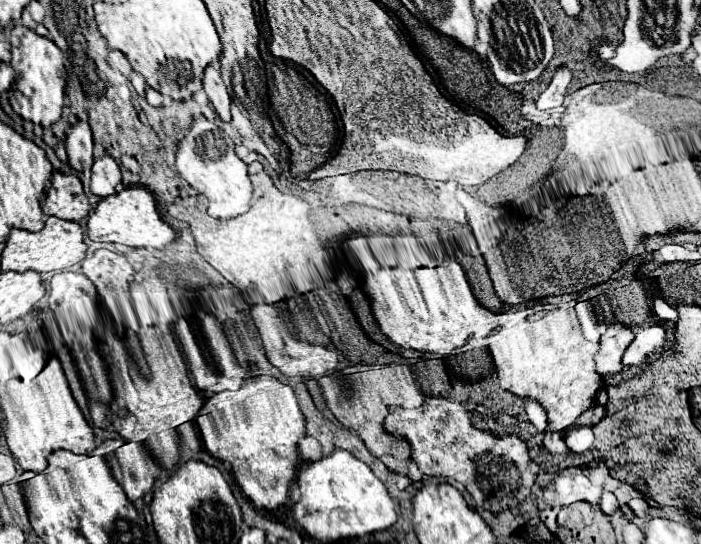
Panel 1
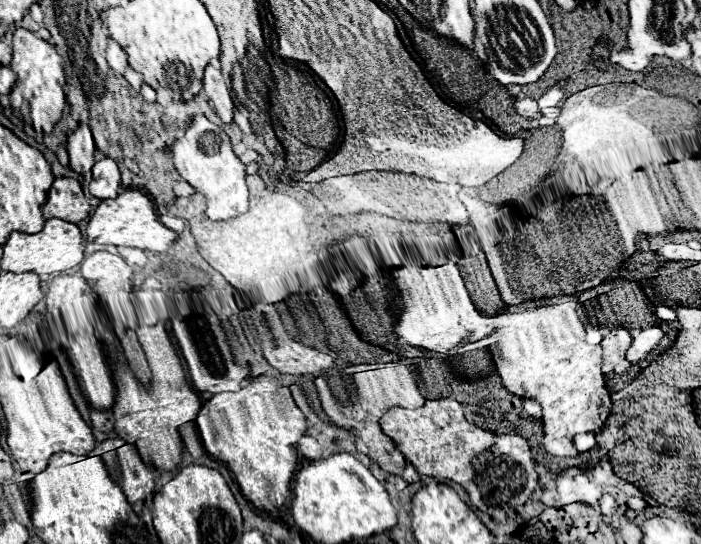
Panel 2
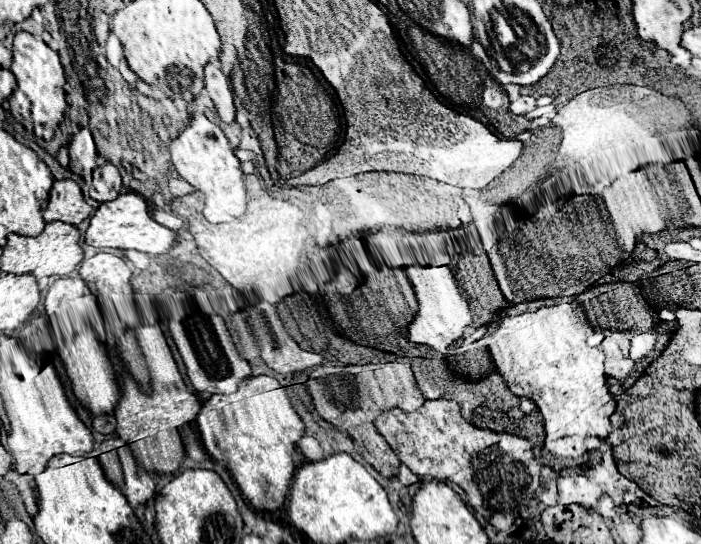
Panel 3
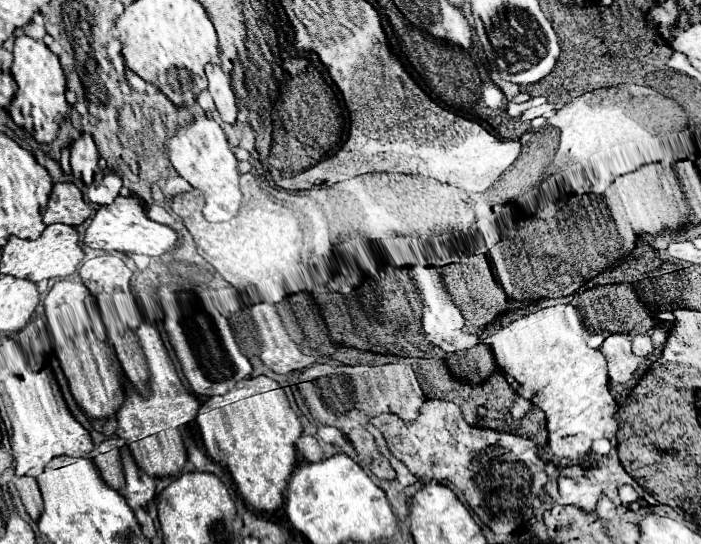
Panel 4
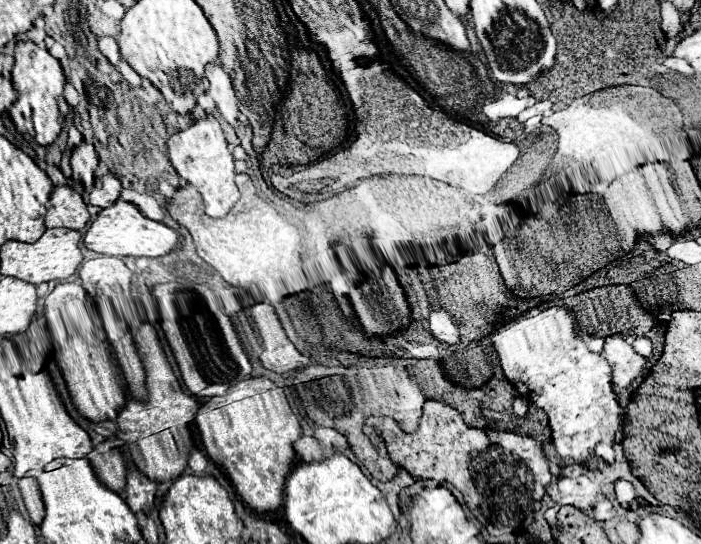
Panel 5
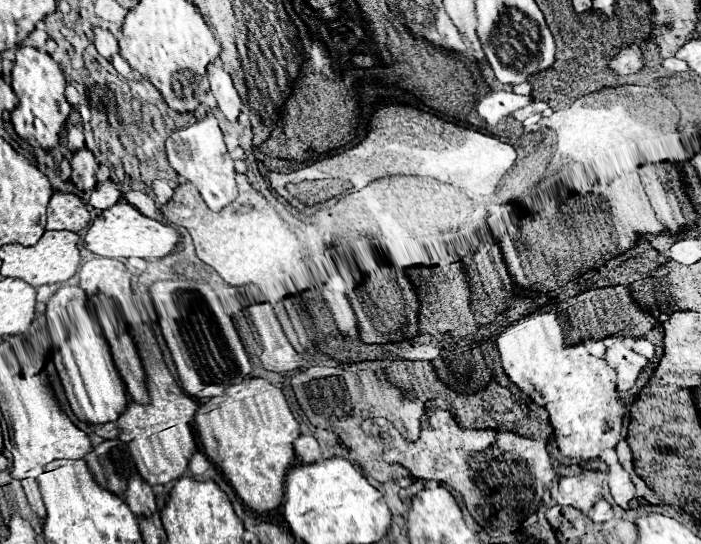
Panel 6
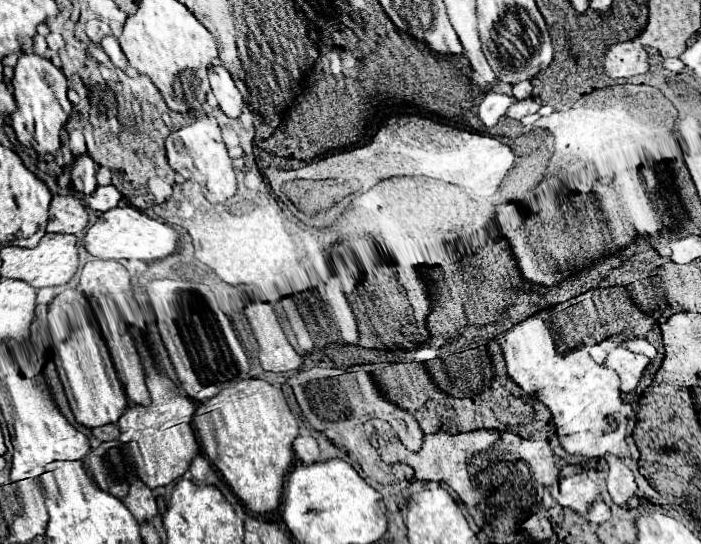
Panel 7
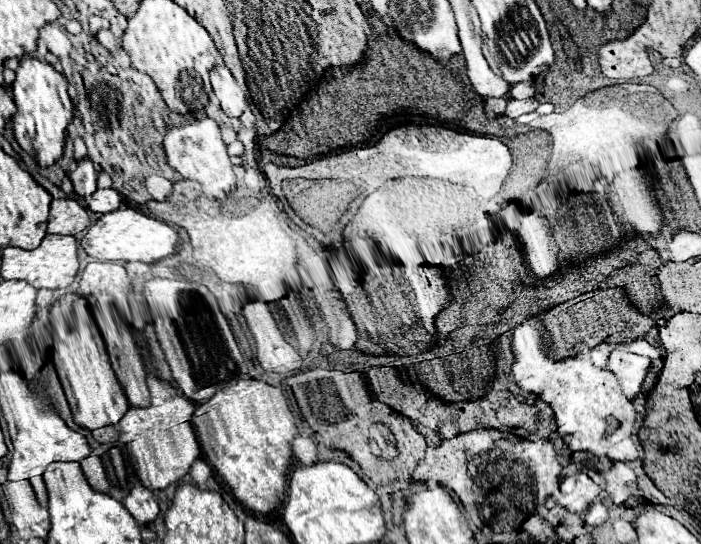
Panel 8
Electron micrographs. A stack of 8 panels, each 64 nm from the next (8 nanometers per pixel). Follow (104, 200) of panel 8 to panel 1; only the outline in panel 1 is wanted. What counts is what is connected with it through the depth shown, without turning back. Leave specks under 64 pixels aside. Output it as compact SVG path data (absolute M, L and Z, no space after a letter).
M108 154L94 160L90 192L100 196L100 198L106 198L106 196L116 194L118 184L120 184L120 168L118 168L116 160Z

